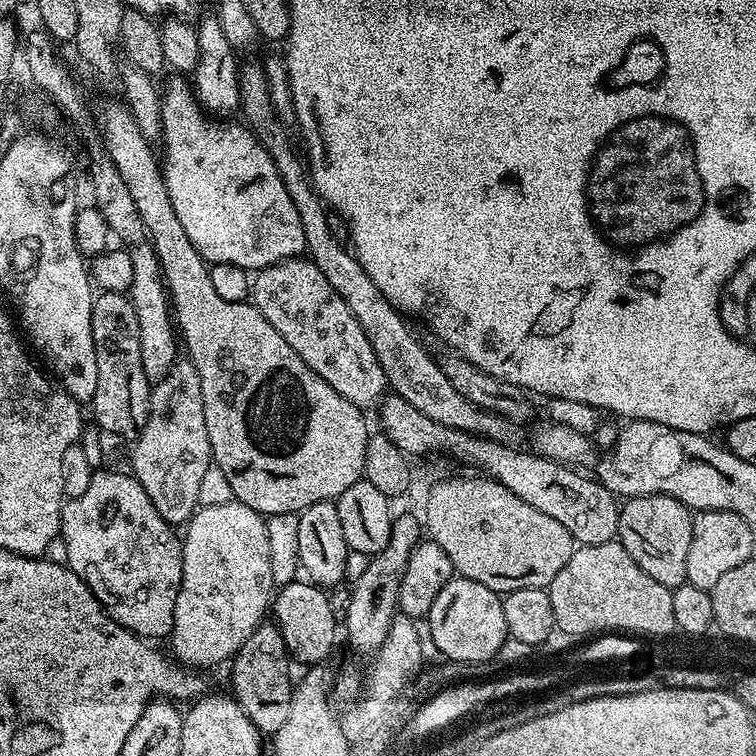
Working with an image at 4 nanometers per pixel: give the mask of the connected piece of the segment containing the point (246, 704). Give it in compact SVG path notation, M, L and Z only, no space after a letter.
M265 622L257 626L254 634L236 651L230 661L232 667L231 695L242 706L250 722L261 734L274 734L282 730L286 718L290 715L290 698L294 687L292 672L288 669L290 657L288 647L274 622Z

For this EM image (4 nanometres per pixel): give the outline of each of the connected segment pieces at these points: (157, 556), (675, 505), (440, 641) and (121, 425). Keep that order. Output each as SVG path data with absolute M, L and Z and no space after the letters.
M96 470L92 477L88 480L88 485L77 494L76 497L65 499L62 506L62 514L60 515L60 535L59 539L64 540L64 556L67 567L72 569L74 574L78 574L78 578L82 578L82 582L86 582L86 586L91 590L98 599L100 605L108 611L108 616L114 618L114 622L118 622L126 630L130 630L134 635L141 637L149 642L160 642L163 638L171 637L172 627L174 626L174 606L178 598L178 590L182 586L182 550L184 549L181 537L178 535L177 529L173 525L167 524L162 518L162 514L158 514L158 510L154 510L154 502L150 502L150 494L146 494L146 490L142 490L142 486L136 480L136 477L124 472L100 472L104 470Z
M667 494L629 496L619 505L619 509L618 542L626 554L630 554L630 558L634 558L634 562L638 562L638 566L654 578L654 582L662 582L662 586L671 589L685 584L688 579L686 554L690 554L693 509Z
M456 576L442 586L438 598L434 598L434 606L430 606L426 623L432 644L444 655L445 661L483 664L491 661L491 656L498 655L504 640L509 639L501 593L465 576Z
M100 292L92 301L92 333L94 334L94 358L98 358L98 390L90 401L95 427L100 432L120 436L121 441L132 442L139 436L148 417L148 393L150 381L142 370L142 346L138 330L138 314L134 314L132 301L123 292Z

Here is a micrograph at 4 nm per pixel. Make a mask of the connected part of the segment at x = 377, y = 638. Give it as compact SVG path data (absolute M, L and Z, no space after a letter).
M399 513L392 521L388 545L369 559L365 572L353 581L353 590L346 608L346 632L351 644L358 651L373 653L383 645L387 638L399 607L398 588L402 584L410 554L413 553L413 548L419 543L421 536L422 524L419 517Z

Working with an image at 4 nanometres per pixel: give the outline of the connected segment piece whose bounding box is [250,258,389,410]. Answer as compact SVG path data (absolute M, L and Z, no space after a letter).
M307 258L279 260L277 264L259 269L251 281L250 303L290 342L294 354L298 354L318 378L330 382L346 402L354 402L361 410L375 409L389 391L382 362L378 362L370 338L366 338L362 326L358 326L358 318L350 314L350 306L342 302L342 297L334 294L322 270Z

